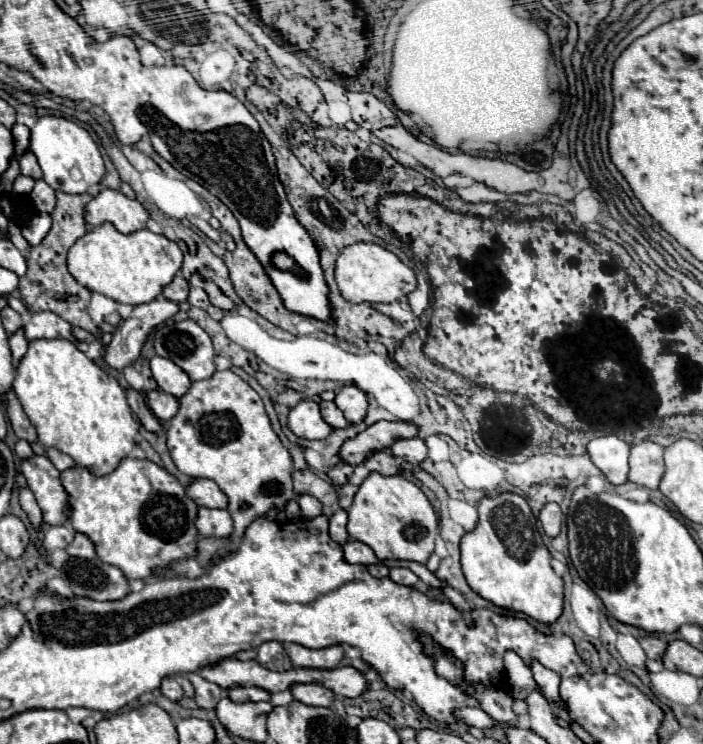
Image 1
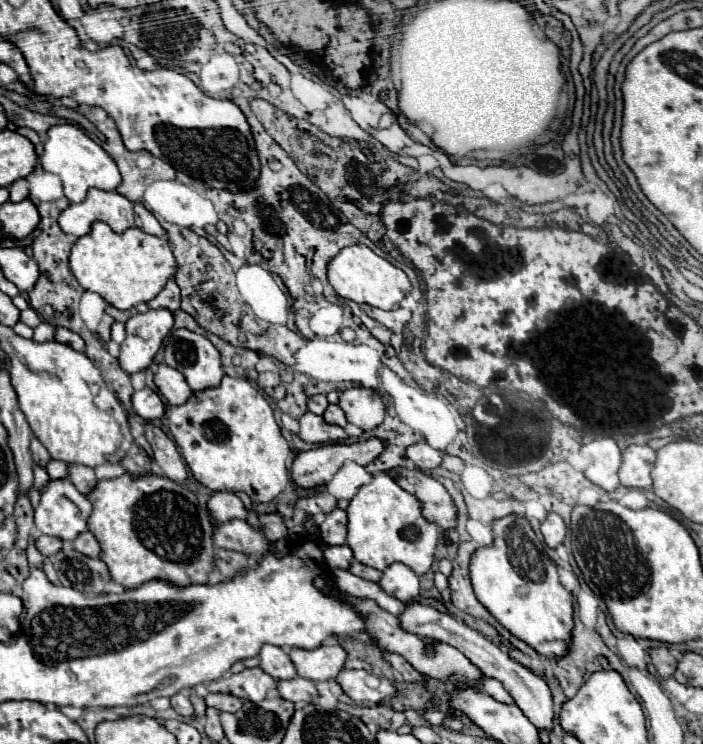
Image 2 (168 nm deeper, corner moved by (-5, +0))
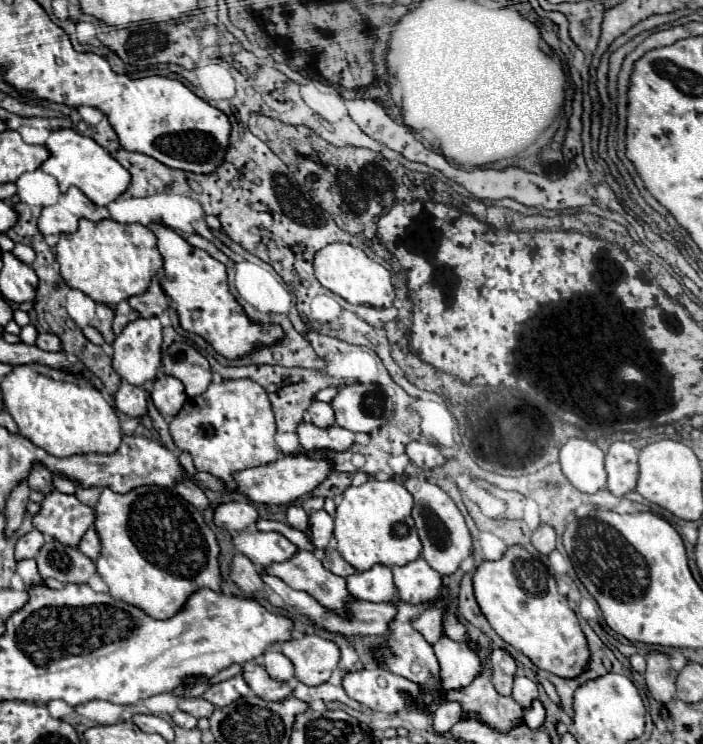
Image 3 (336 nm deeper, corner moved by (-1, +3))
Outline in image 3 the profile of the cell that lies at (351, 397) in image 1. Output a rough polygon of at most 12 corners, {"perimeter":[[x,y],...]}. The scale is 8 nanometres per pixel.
{"perimeter":[[341,387],[335,423],[371,433],[389,423],[393,401],[381,387]]}

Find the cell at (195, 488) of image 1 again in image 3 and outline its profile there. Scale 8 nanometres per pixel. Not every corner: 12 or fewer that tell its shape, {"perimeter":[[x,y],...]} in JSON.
{"perimeter":[[243,501],[219,503],[217,527],[243,531],[257,523],[257,509]]}

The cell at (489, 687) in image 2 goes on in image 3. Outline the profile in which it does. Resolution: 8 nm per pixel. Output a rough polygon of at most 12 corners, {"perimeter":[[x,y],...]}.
{"perimeter":[[503,651],[491,653],[493,685],[511,695],[515,659]]}

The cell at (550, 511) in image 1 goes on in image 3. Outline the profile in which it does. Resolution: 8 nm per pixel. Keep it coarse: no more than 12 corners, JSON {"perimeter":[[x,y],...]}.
{"perimeter":[[551,525],[533,531],[533,547],[549,555],[555,549],[557,533]]}

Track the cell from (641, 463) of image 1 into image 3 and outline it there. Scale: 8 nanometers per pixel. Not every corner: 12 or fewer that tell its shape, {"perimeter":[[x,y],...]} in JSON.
{"perimeter":[[615,441],[605,457],[607,489],[621,497],[637,487],[639,449]]}

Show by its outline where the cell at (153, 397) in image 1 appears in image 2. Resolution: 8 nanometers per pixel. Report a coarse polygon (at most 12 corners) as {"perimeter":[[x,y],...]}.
{"perimeter":[[147,386],[133,392],[133,414],[143,420],[163,418],[159,394]]}

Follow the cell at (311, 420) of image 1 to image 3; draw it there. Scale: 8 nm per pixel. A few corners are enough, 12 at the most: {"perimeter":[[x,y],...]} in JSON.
{"perimeter":[[339,425],[297,427],[305,451],[343,451],[355,435]]}

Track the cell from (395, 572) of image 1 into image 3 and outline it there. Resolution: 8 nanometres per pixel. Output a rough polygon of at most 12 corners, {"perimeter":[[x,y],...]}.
{"perimeter":[[387,565],[347,577],[351,595],[393,601],[397,587]]}

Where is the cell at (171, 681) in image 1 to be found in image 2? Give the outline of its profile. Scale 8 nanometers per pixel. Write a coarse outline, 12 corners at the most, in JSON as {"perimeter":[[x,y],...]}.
{"perimeter":[[183,694],[171,696],[179,716],[193,718],[193,706]]}

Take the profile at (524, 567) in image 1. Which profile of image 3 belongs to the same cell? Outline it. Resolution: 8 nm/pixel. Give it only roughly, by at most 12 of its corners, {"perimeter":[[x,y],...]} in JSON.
{"perimeter":[[523,545],[475,569],[497,635],[539,669],[577,677],[587,639]]}

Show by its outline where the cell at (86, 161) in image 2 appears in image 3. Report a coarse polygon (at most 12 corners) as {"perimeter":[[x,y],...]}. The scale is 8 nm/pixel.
{"perimeter":[[51,131],[41,169],[109,205],[129,171],[93,139]]}

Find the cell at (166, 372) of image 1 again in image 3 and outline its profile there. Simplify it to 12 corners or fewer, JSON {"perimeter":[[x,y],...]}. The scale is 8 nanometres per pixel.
{"perimeter":[[159,375],[151,399],[161,415],[175,415],[187,401],[183,383]]}

